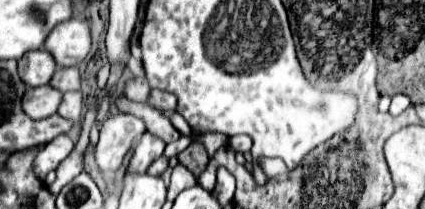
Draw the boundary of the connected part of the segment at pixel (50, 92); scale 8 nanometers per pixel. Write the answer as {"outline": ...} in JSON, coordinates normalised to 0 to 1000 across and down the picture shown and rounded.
{"outline":[[[120,407],[101,416],[68,416],[54,464],[54,531],[78,569],[106,569],[129,550],[144,502],[144,435],[125,426]]]}

